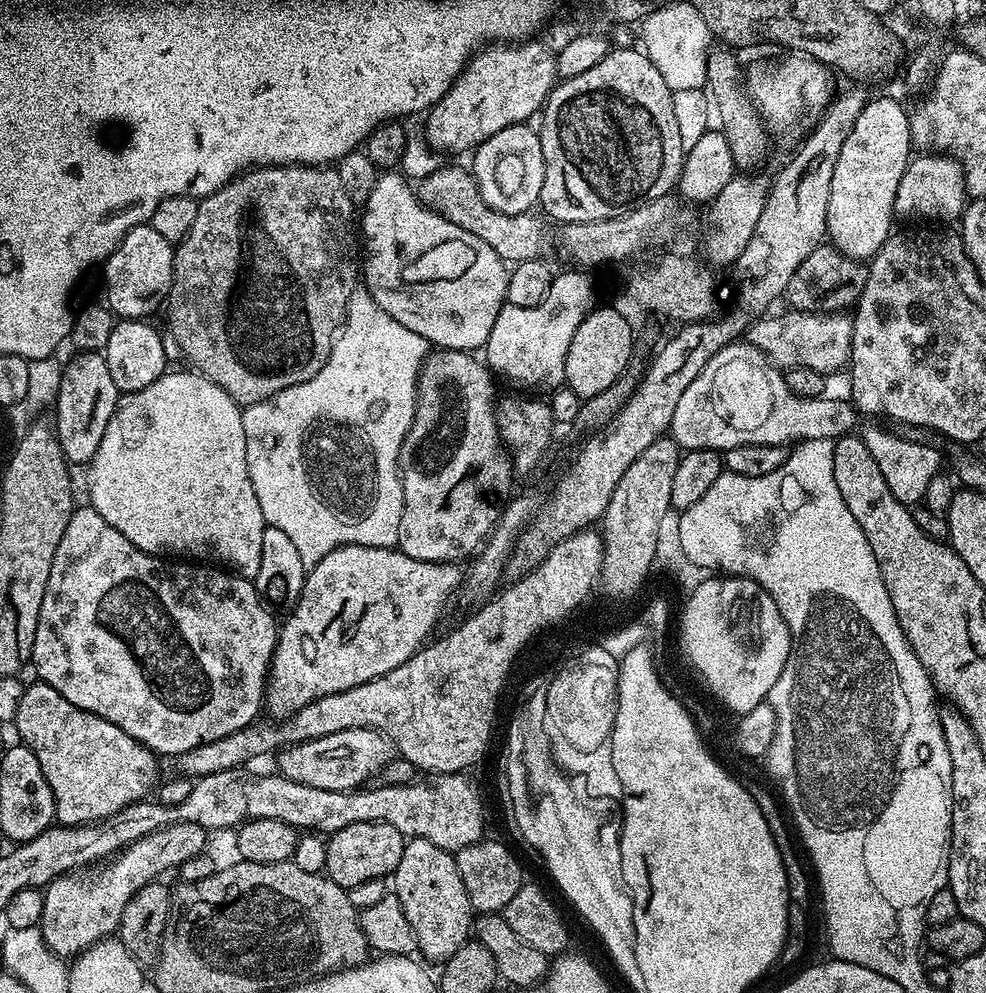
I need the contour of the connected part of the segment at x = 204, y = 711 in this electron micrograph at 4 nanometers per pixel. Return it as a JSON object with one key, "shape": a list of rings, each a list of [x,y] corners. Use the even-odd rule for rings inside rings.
{"shape":[[[91,506],[73,507],[70,522],[66,522],[66,530],[62,530],[62,540],[54,550],[50,578],[46,578],[46,594],[42,598],[42,610],[38,610],[38,630],[34,630],[30,661],[31,667],[36,667],[36,672],[40,675],[37,677],[43,683],[54,686],[54,690],[58,690],[58,694],[62,694],[66,702],[74,702],[74,706],[98,718],[106,718],[106,722],[114,722],[118,730],[126,730],[130,738],[165,758],[194,750],[194,746],[202,746],[218,738],[226,738],[259,717],[256,715],[262,712],[262,705],[266,700],[266,685],[270,679],[272,656],[276,652],[278,639],[278,624],[272,621],[272,616],[268,613],[269,605],[253,581],[220,566],[192,562],[187,565],[189,568],[171,568],[168,564],[171,563],[165,562],[161,557],[138,550],[138,546],[134,546],[130,538],[118,534],[118,530],[114,530],[114,526],[110,526],[110,522],[106,522],[106,518],[98,514],[98,510]]]}

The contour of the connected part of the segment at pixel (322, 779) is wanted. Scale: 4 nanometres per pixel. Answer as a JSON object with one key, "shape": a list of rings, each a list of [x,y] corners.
{"shape":[[[351,728],[342,730],[338,734],[326,734],[317,740],[307,740],[305,744],[291,745],[279,753],[279,775],[290,778],[294,782],[302,782],[302,786],[318,786],[318,790],[338,790],[350,792],[353,788],[367,785],[371,778],[379,777],[380,771],[394,759],[397,759],[396,747],[392,739],[383,732],[373,728]]]}

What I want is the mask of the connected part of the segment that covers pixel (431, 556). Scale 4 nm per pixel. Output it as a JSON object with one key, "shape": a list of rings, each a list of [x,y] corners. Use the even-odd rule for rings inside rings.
{"shape":[[[436,350],[420,368],[420,382],[416,386],[416,417],[400,447],[404,509],[400,515],[398,548],[410,558],[422,562],[467,561],[492,535],[492,529],[500,520],[501,511],[510,496],[508,491],[512,488],[514,469],[496,425],[498,395],[492,385],[494,376],[474,357],[472,352]]]}

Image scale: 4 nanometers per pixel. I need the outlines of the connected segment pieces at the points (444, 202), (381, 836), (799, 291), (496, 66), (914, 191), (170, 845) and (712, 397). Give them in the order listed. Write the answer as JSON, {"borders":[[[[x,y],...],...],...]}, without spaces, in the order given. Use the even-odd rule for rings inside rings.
{"borders":[[[[437,167],[435,172],[425,176],[418,184],[418,195],[424,207],[437,212],[442,218],[454,222],[454,226],[462,226],[474,238],[486,242],[494,254],[498,254],[505,262],[522,260],[539,260],[547,257],[547,252],[554,248],[554,240],[548,237],[549,225],[543,215],[531,211],[519,212],[511,216],[496,212],[482,202],[482,196],[476,186],[476,178],[467,167]],[[545,224],[545,225],[544,225]]],[[[355,824],[331,833],[326,843],[323,871],[338,886],[353,890],[352,888],[360,888],[371,880],[380,880],[383,876],[391,877],[398,862],[402,862],[406,838],[389,824]]],[[[825,242],[810,250],[810,255],[799,264],[798,270],[794,270],[786,300],[797,312],[844,312],[859,304],[867,277],[867,267],[861,261],[842,254]]],[[[496,42],[491,46],[485,46],[468,61],[468,65],[465,66],[463,72],[460,73],[460,77],[450,86],[450,90],[445,94],[438,103],[432,105],[426,113],[426,119],[428,121],[424,124],[424,133],[422,133],[423,139],[426,141],[429,148],[437,154],[443,154],[443,152],[468,152],[471,153],[473,150],[479,148],[482,142],[486,142],[490,138],[494,138],[494,134],[498,134],[498,130],[506,130],[510,126],[515,124],[523,124],[531,121],[531,116],[535,117],[537,113],[544,107],[544,103],[548,100],[548,95],[551,94],[553,88],[558,83],[558,77],[556,73],[556,56],[554,55],[553,49],[550,50],[544,44],[532,44],[536,42]]],[[[947,154],[916,155],[909,159],[902,182],[898,182],[898,194],[894,198],[895,215],[913,216],[916,220],[959,221],[966,203],[964,172],[960,169],[960,163]]],[[[178,822],[154,830],[123,849],[101,872],[93,876],[65,874],[51,880],[43,889],[44,905],[39,929],[49,951],[61,958],[75,958],[91,944],[111,937],[120,927],[122,910],[132,903],[132,895],[153,883],[163,872],[179,869],[209,846],[209,829],[194,822]],[[117,859],[117,860],[116,860]],[[116,860],[116,861],[115,861]],[[108,864],[108,865],[107,865]]],[[[735,340],[714,354],[697,378],[687,386],[678,400],[668,432],[683,451],[706,449],[725,452],[742,445],[788,446],[814,438],[837,440],[857,429],[855,426],[858,418],[860,419],[859,409],[849,399],[836,400],[830,396],[808,399],[795,395],[786,386],[784,372],[776,368],[768,356],[750,343]]]]}

